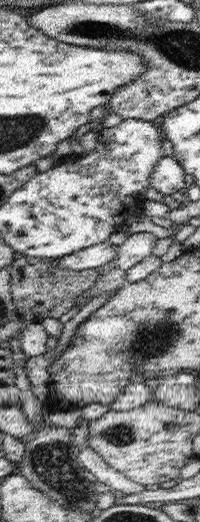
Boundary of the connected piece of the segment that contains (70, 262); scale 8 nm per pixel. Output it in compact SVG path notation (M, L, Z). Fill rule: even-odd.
M109 241L100 242L79 252L62 256L58 259L58 266L70 270L87 270L88 268L99 269L117 256L118 246Z

